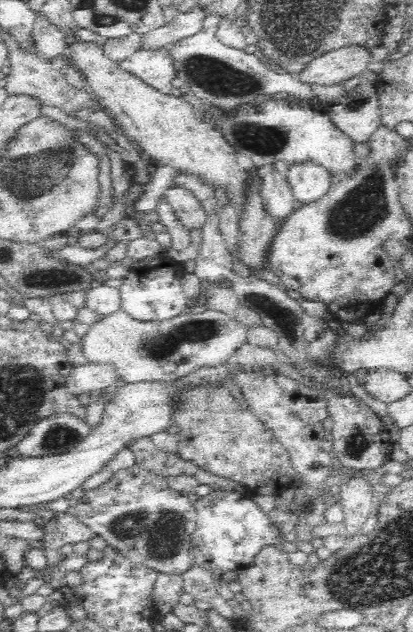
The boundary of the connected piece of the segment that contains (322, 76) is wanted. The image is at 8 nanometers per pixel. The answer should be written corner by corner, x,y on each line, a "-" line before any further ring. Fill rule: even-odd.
345,46
338,50
312,59
305,67
292,76
305,85
329,87
343,83
351,77
375,67
371,53
367,47

